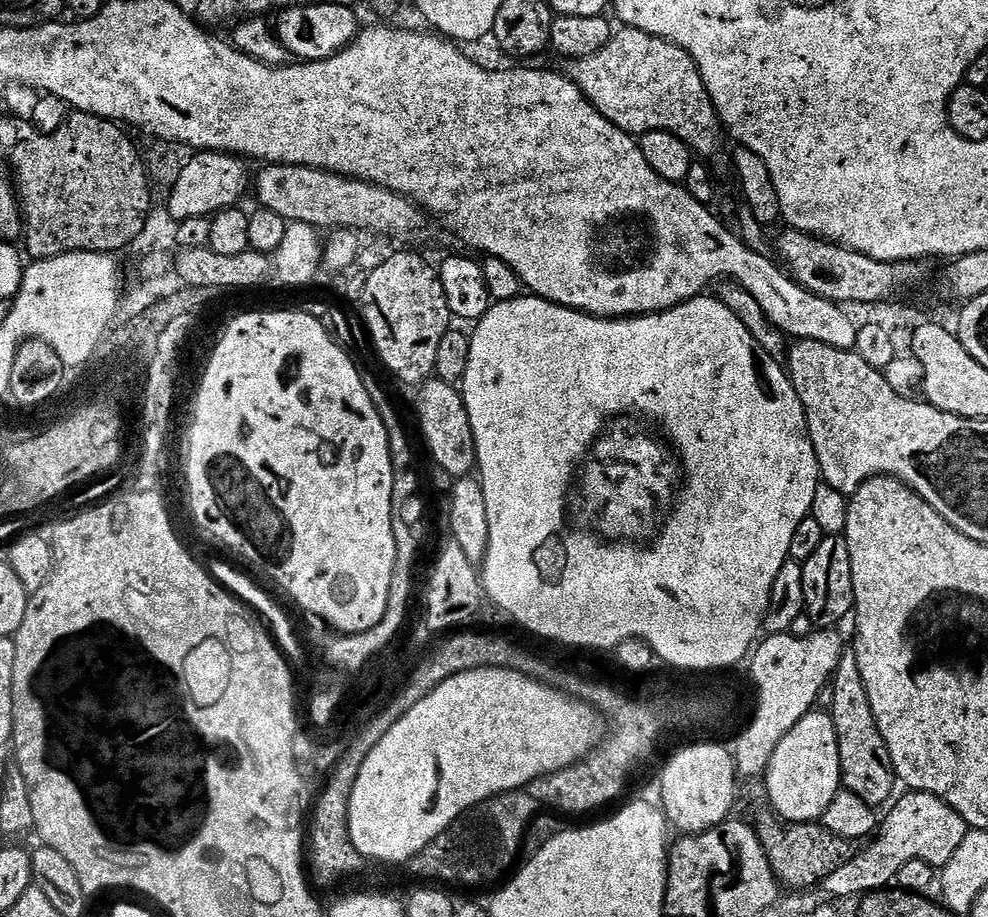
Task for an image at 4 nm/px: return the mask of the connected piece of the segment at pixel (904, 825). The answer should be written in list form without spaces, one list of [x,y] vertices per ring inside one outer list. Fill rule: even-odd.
[[[908,790],[903,794],[905,796],[895,797],[885,816],[883,813],[871,837],[872,845],[869,848],[861,847],[855,858],[846,862],[846,866],[834,870],[830,878],[822,881],[822,889],[824,888],[825,894],[828,895],[825,897],[860,898],[867,893],[889,887],[895,881],[898,870],[906,866],[906,862],[921,860],[932,868],[940,870],[950,862],[950,858],[954,858],[958,846],[962,846],[962,838],[966,838],[970,830],[962,814],[958,814],[958,810],[951,808],[945,800],[929,792]]]

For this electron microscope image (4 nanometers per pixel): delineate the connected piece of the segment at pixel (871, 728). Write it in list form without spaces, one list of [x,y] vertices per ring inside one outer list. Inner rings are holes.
[[[845,650],[841,653],[830,685],[834,690],[830,715],[838,736],[840,779],[843,787],[856,794],[862,802],[873,806],[881,806],[880,804],[884,803],[887,805],[893,799],[892,787],[897,787],[898,781],[892,770],[886,742],[882,742],[878,722],[874,722],[874,710],[870,710],[870,698],[866,698],[866,686],[862,682],[862,670],[858,670],[855,651]]]

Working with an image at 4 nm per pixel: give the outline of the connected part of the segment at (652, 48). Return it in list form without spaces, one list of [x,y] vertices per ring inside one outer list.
[[[620,26],[598,54],[567,61],[566,75],[602,118],[632,136],[639,138],[654,130],[669,132],[674,138],[682,138],[697,157],[708,162],[724,148],[724,125],[694,58],[682,46],[646,34],[646,30]]]

